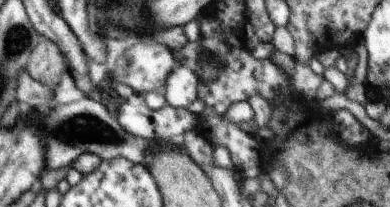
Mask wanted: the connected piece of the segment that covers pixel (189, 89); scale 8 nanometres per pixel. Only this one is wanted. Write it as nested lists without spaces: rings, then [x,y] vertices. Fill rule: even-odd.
[[[178,63],[165,81],[166,103],[187,109],[197,99],[198,75],[187,64]]]

